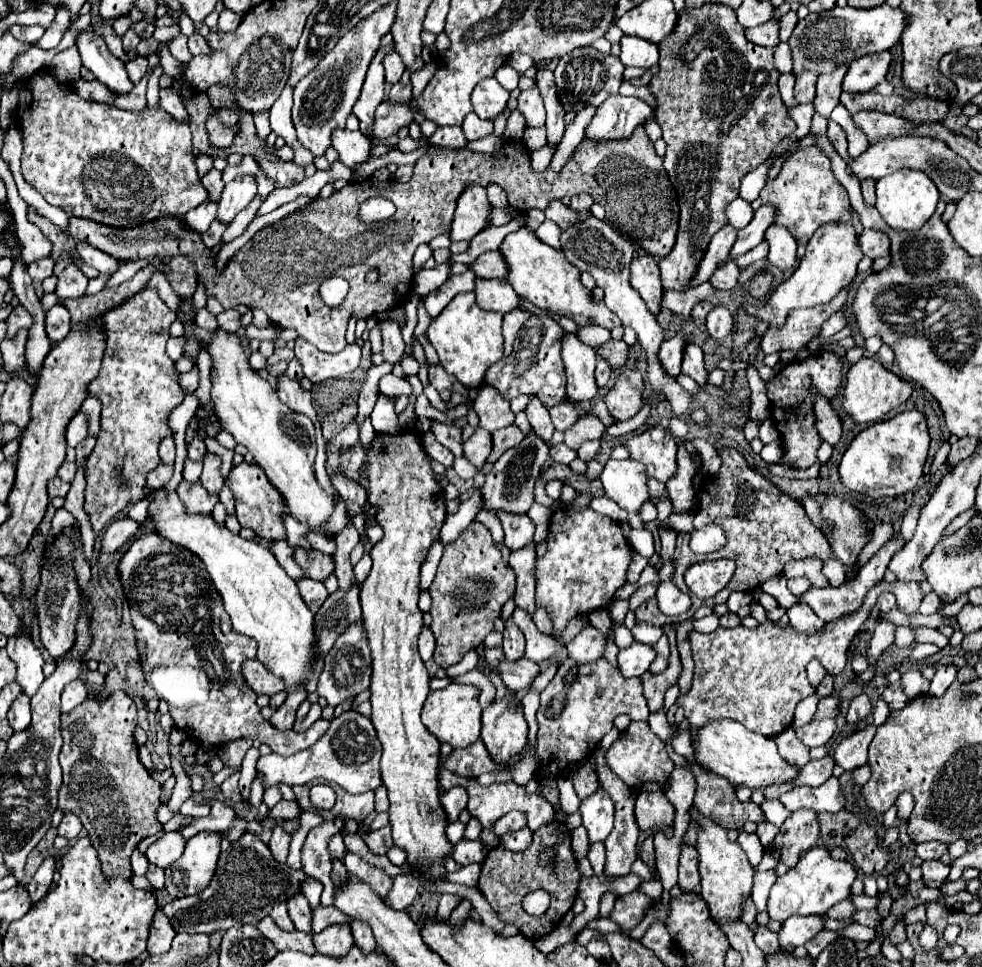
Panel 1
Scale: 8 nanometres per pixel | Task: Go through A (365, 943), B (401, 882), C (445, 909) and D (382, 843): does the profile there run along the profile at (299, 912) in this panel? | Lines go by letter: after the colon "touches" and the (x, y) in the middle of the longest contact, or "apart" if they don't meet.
A: apart
B: apart
C: apart
D: apart

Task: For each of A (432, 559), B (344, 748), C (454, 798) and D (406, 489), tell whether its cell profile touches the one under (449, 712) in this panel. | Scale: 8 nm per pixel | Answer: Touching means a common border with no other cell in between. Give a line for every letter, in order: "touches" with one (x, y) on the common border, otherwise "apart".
A: apart
B: apart
C: apart
D: touches (424, 723)

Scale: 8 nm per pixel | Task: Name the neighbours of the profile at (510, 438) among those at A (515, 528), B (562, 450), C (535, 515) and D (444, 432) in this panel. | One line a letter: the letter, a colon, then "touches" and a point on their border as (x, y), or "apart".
A: apart
B: apart
C: apart
D: apart

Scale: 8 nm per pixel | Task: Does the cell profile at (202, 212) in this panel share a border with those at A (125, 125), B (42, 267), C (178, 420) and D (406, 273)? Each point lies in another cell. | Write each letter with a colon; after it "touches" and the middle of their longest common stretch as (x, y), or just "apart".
A: touches (194, 208)
B: apart
C: apart
D: touches (188, 228)

